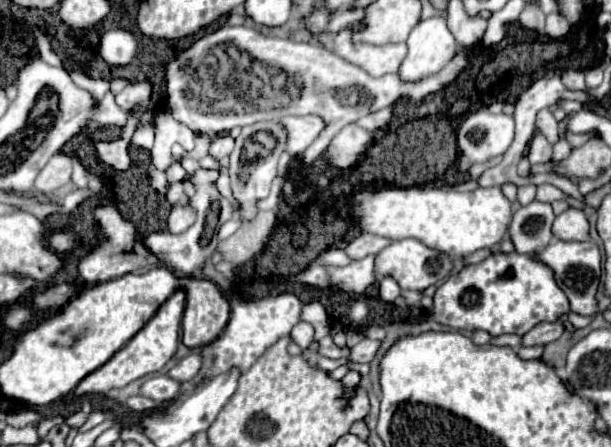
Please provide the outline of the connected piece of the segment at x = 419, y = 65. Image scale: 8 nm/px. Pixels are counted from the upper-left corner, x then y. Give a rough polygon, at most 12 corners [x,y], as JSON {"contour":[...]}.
{"contour":[[444,16],[408,36],[402,80],[440,72],[456,54]]}

